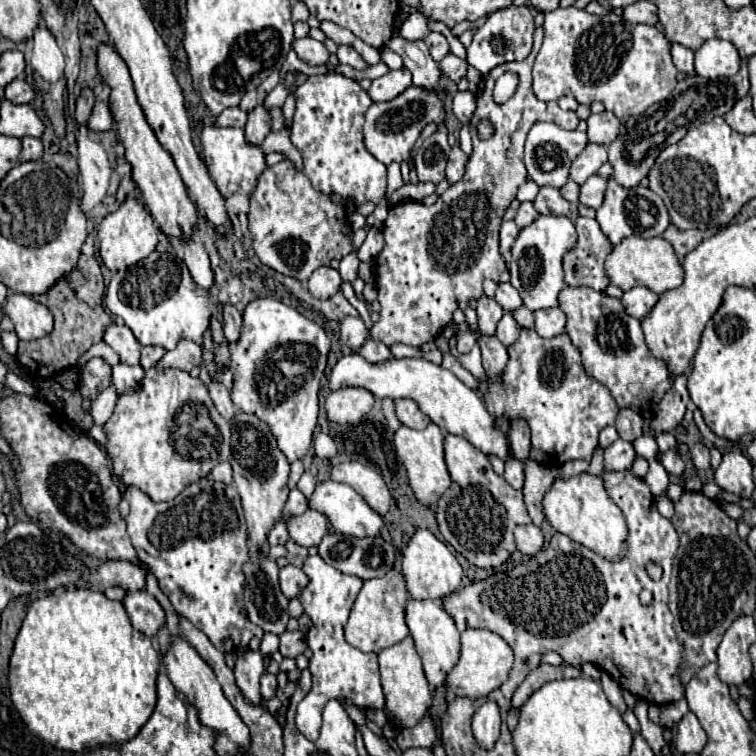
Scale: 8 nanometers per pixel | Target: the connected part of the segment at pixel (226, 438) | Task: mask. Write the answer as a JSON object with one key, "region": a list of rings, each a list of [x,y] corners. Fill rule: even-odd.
{"region":[[[157,370],[145,372],[145,380],[139,390],[119,398],[113,416],[103,426],[107,434],[105,450],[113,464],[113,474],[123,486],[135,486],[151,500],[163,502],[179,496],[189,484],[205,478],[217,464],[231,456],[231,426],[217,414],[207,388],[199,378],[191,378],[183,370]]]}

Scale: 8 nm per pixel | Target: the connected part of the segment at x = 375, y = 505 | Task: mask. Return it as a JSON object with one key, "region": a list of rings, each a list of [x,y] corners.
{"region":[[[341,462],[333,466],[331,480],[349,484],[359,496],[365,498],[365,502],[377,514],[383,516],[389,512],[389,504],[391,504],[389,488],[385,486],[383,478],[373,468],[359,462]]]}

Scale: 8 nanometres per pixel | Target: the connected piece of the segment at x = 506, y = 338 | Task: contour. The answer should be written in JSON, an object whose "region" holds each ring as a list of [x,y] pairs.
{"region":[[[505,312],[503,318],[497,324],[497,334],[495,336],[503,342],[503,346],[509,346],[509,342],[517,340],[517,330],[519,330],[517,322],[513,320],[513,316],[509,312]]]}

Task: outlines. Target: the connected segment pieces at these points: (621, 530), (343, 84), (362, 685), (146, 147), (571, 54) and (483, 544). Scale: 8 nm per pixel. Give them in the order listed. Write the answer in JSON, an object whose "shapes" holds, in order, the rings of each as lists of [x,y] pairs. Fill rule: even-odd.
{"shapes":[[[[585,472],[565,480],[557,476],[543,498],[543,512],[557,532],[583,544],[585,548],[591,548],[603,558],[621,558],[621,554],[625,554],[625,516],[605,494],[601,478]]],[[[329,72],[329,74],[307,76],[307,80],[295,88],[295,102],[297,106],[291,126],[291,142],[303,156],[305,176],[311,180],[313,188],[325,194],[337,192],[343,198],[353,198],[355,204],[363,202],[379,204],[387,192],[387,168],[385,164],[377,162],[377,158],[363,144],[363,120],[367,108],[373,104],[369,94],[361,90],[361,86],[355,80],[345,78],[343,74],[337,72]]],[[[319,554],[307,556],[303,564],[303,572],[309,578],[309,584],[301,590],[299,602],[303,604],[305,614],[311,618],[311,628],[307,632],[307,646],[313,656],[309,660],[309,672],[313,676],[311,692],[297,706],[297,730],[307,738],[317,738],[321,728],[321,710],[329,700],[349,700],[351,704],[367,710],[383,706],[383,688],[379,682],[379,664],[375,652],[361,652],[349,646],[343,638],[343,626],[349,618],[349,610],[363,586],[363,580],[357,576],[341,574],[333,566],[329,566]]],[[[105,42],[99,44],[97,70],[103,78],[103,82],[111,88],[109,106],[111,106],[111,114],[115,120],[115,130],[117,130],[119,140],[125,146],[125,160],[131,164],[133,182],[141,190],[147,210],[151,212],[153,220],[159,224],[163,234],[179,238],[179,240],[187,238],[189,234],[193,234],[193,226],[197,220],[197,208],[187,196],[187,188],[175,168],[171,154],[159,144],[153,128],[145,120],[145,114],[143,114],[143,110],[137,102],[135,90],[133,90],[133,82],[131,82],[127,64],[123,62],[119,52],[111,44],[105,44]]],[[[569,6],[569,8],[557,8],[553,12],[545,12],[545,38],[543,38],[543,46],[535,58],[535,64],[533,64],[533,92],[539,100],[559,100],[563,96],[563,92],[571,92],[575,96],[575,100],[579,104],[591,104],[591,102],[603,102],[605,104],[605,110],[613,112],[617,118],[627,118],[627,116],[633,116],[633,114],[643,114],[651,104],[657,104],[657,102],[663,102],[671,90],[675,88],[677,84],[677,68],[671,60],[671,54],[669,54],[669,40],[663,36],[663,32],[659,32],[655,26],[647,26],[647,24],[629,24],[625,22],[621,16],[617,14],[605,14],[605,16],[595,16],[595,14],[589,14],[585,10],[579,10],[575,6]]],[[[445,434],[443,446],[451,486],[437,504],[439,530],[445,542],[449,542],[471,564],[479,568],[499,568],[515,552],[513,526],[531,522],[523,504],[523,494],[511,488],[503,476],[495,474],[489,458],[463,436]]]]}

